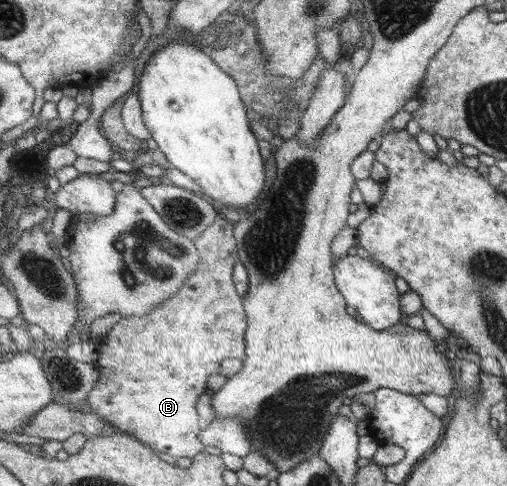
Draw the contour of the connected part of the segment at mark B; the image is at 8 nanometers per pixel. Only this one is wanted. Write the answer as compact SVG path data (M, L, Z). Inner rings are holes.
M223 214L216 217L206 231L194 240L196 250L202 259L195 272L187 277L180 293L168 303L157 305L156 309L143 317L128 316L120 319L117 326L108 333L106 345L100 346L96 366L101 379L85 399L103 421L124 431L138 441L151 444L156 453L166 453L175 460L178 457L193 458L204 451L198 440L198 416L195 410L196 398L207 387L208 375L218 374L218 363L222 359L239 359L245 355L245 334L247 330L246 311L242 298L235 292L232 273L238 262L238 247L235 245L234 226L224 219Z

